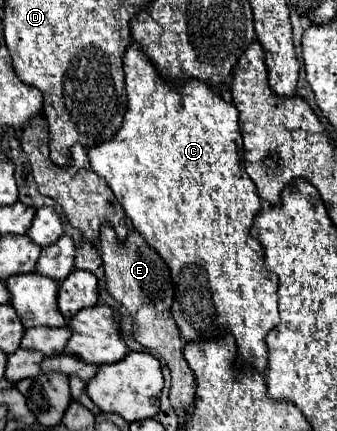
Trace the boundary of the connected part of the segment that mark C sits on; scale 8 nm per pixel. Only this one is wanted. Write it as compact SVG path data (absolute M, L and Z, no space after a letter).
M135 42L125 50L123 70L127 90L123 124L109 142L89 148L87 156L91 168L109 184L127 216L133 220L133 226L171 268L171 278L177 286L173 318L185 342L215 338L221 330L229 330L237 342L239 362L247 362L257 372L265 374L265 336L279 324L277 276L265 268L263 246L249 234L253 218L261 210L261 202L243 166L243 138L239 132L237 108L201 80L173 84L161 78L155 64Z

